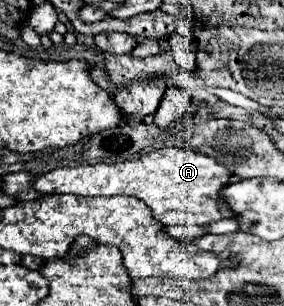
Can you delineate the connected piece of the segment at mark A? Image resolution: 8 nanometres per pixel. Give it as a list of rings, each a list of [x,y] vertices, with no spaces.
[[[162,148],[140,158],[118,164],[94,164],[76,168],[58,168],[34,180],[40,194],[78,194],[78,196],[134,196],[144,200],[158,222],[174,224],[210,224],[222,218],[234,218],[236,212],[228,208],[220,192],[228,186],[232,172],[216,162],[212,156],[200,154],[192,148]]]

